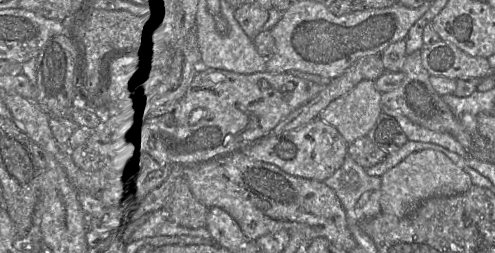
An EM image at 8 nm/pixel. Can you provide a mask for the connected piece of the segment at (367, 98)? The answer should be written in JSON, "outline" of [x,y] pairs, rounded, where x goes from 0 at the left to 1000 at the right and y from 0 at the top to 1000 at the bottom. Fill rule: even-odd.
{"outline":[[[731,316],[711,356],[667,403],[646,443],[642,466],[677,502],[707,569],[723,545],[739,538],[760,486],[772,443],[770,372],[760,352],[754,316]]]}

